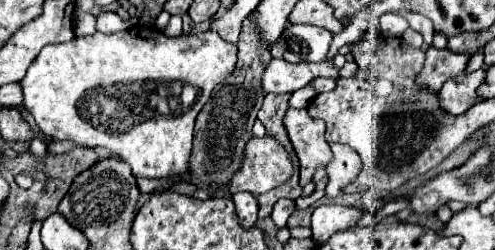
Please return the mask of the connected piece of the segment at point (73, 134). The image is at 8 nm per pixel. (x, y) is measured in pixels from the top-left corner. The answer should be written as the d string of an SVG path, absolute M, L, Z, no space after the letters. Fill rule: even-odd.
M139 28L117 34L95 32L63 44L45 46L39 52L21 80L25 94L23 106L33 114L43 134L55 140L75 142L77 146L109 148L131 166L133 176L167 178L185 172L193 146L193 120L209 100L211 90L233 72L235 62L237 46L225 42L215 30L179 38L167 38L157 28L147 28L147 38L139 34ZM189 88L197 90L197 98L183 104L185 90Z

